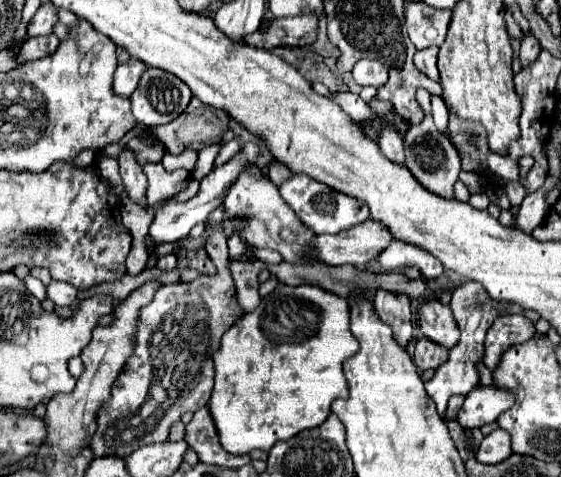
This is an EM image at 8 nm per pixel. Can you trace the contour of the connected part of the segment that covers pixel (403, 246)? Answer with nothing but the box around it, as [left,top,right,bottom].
[378,241,444,279]

